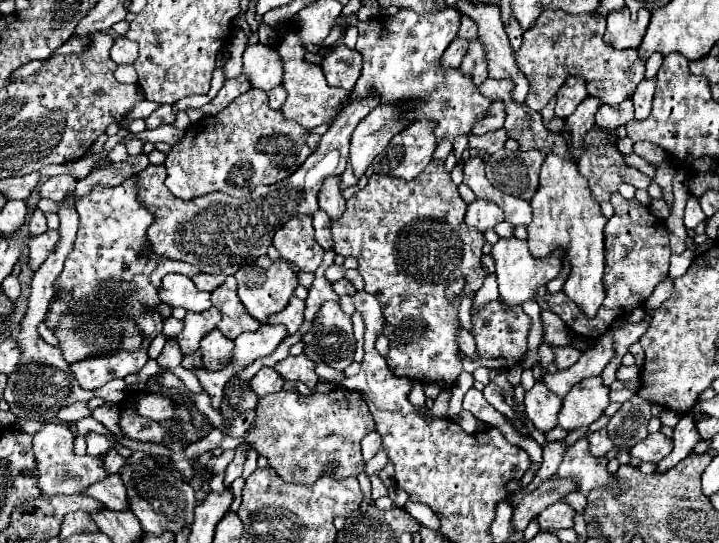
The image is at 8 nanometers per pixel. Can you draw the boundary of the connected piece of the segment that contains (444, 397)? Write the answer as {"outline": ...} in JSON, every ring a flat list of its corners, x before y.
{"outline":[[450,389,442,391,442,393,436,397,434,407,428,411,428,415,430,415,430,417,444,417,444,415,448,413,448,401,450,401,450,397,452,397,452,391,450,391]]}

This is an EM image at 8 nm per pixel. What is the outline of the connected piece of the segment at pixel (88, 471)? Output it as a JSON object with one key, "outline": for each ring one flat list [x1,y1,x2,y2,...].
{"outline":[[48,427,34,435,32,449,34,449,36,463,38,463,38,487,48,497,52,497,52,495,82,495,84,489,88,489,90,485,108,477,108,473,104,469,104,461,100,457,90,457,90,455,84,455,84,457,56,457,54,437,50,437]]}

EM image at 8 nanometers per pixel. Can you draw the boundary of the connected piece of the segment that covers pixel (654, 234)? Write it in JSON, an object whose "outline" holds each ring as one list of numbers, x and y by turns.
{"outline":[[618,191,612,195,610,203,614,205,614,215,608,219,604,227,606,299,602,303,602,309,598,309,594,319,586,319,564,293,554,293,554,295,544,297,548,307,554,313,558,313,560,319,576,335,588,337,588,339,602,337,612,325,612,321,628,315,636,307,642,307,644,301,654,291,654,287,668,275,668,269,670,269,670,241,668,241,668,231,666,231,664,221,654,217,648,211,648,207,638,203,638,199,628,201]]}

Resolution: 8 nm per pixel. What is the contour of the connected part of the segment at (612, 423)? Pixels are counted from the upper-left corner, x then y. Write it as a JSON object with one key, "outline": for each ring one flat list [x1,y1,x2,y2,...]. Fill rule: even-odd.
{"outline":[[632,395,630,401,622,403,620,411,608,421,608,435,618,447,634,447,648,435,648,421,652,419,650,413,652,403,642,399,640,395]]}

